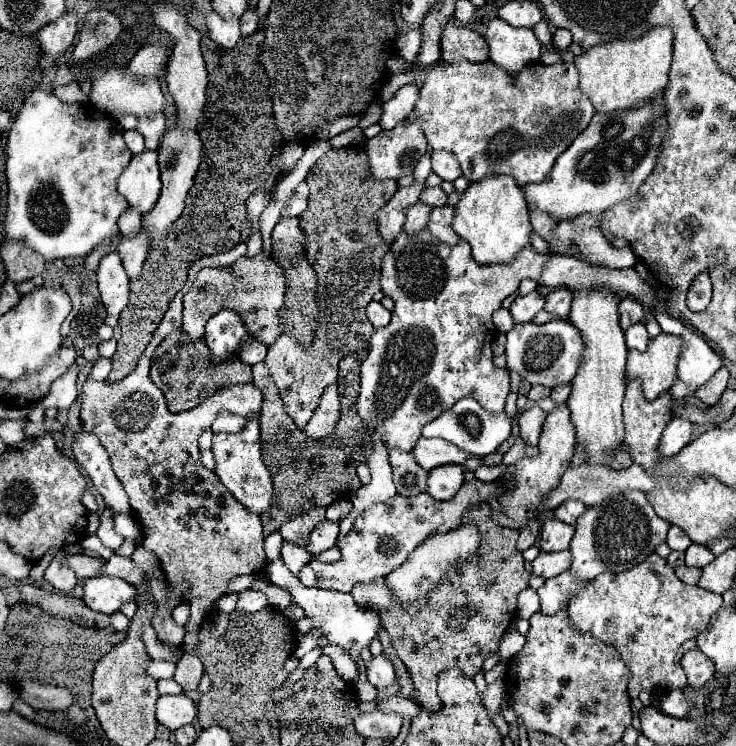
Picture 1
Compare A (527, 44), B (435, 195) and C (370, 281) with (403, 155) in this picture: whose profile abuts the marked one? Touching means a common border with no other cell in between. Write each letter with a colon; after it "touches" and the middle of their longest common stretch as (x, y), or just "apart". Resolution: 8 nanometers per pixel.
A: apart
B: apart
C: touches (369, 167)

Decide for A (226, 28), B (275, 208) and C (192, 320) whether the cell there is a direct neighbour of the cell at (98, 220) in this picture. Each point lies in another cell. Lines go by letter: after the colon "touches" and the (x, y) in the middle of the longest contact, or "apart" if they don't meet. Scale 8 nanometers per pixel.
A: apart
B: apart
C: apart

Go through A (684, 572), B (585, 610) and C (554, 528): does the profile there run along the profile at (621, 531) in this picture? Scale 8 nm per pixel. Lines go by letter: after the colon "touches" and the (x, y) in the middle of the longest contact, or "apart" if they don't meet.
A: apart
B: touches (621, 572)
C: touches (572, 537)

